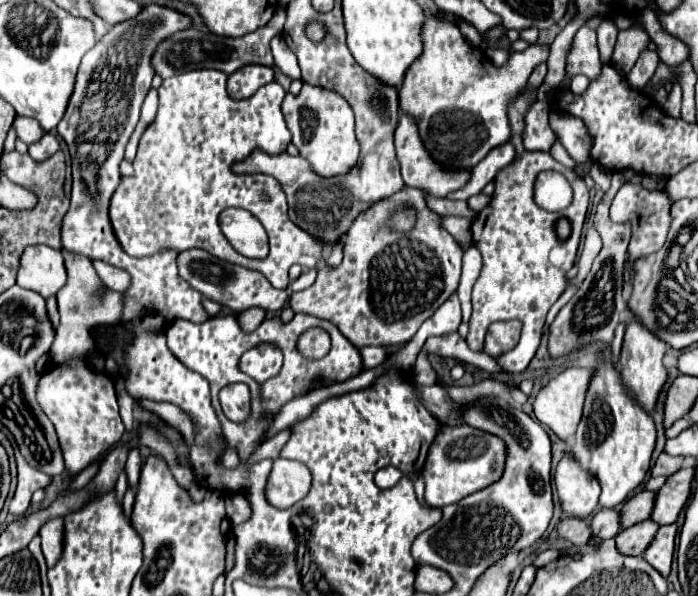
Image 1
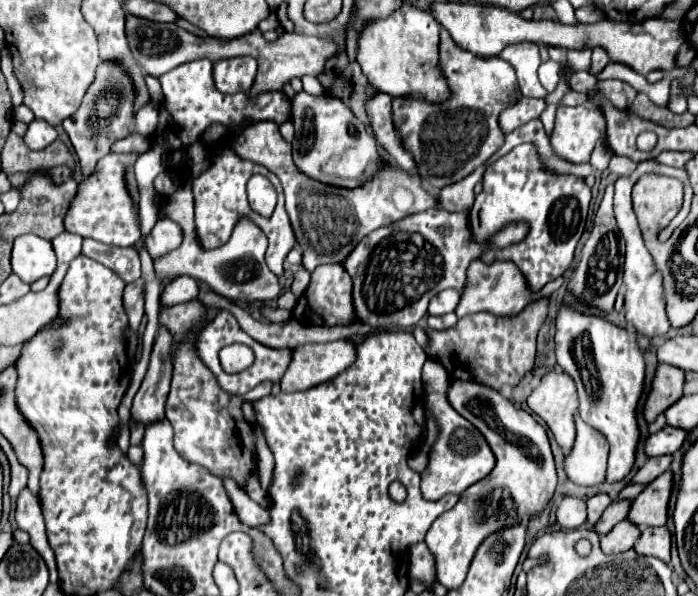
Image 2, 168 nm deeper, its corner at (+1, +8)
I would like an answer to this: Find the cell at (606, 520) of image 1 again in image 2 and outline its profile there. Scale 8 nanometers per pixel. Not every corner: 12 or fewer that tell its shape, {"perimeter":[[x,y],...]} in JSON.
{"perimeter":[[606,493],[588,499],[588,521],[594,527],[612,499]]}

